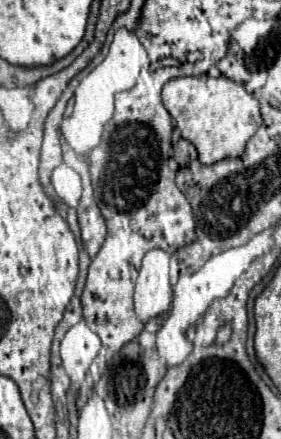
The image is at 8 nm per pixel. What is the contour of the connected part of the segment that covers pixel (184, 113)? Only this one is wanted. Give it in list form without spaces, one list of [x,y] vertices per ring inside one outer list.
[[[180,76],[164,84],[162,90],[164,108],[176,122],[182,138],[190,140],[198,150],[202,164],[214,164],[228,156],[240,156],[244,144],[260,126],[258,100],[244,90],[242,84],[226,76]]]

